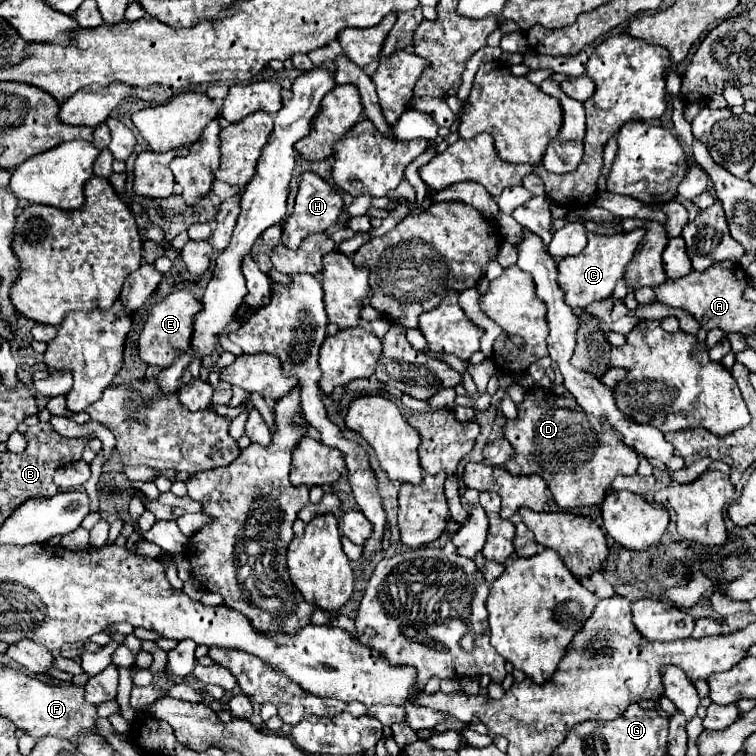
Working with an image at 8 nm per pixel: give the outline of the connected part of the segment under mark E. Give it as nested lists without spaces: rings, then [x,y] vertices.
[[[174,291],[164,301],[154,305],[148,311],[146,325],[138,339],[138,355],[144,363],[156,365],[160,369],[166,369],[172,365],[172,361],[190,349],[190,337],[192,337],[192,317],[202,309],[202,303],[190,293],[190,291]]]

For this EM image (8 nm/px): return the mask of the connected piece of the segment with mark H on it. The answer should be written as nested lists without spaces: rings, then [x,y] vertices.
[[[306,171],[300,177],[300,187],[298,187],[298,195],[296,195],[296,205],[294,205],[294,213],[284,221],[282,225],[282,243],[288,249],[298,249],[300,243],[312,235],[312,233],[320,233],[326,231],[330,225],[336,223],[338,215],[342,213],[344,201],[342,195],[336,187],[328,185],[324,179],[320,179],[316,173]]]

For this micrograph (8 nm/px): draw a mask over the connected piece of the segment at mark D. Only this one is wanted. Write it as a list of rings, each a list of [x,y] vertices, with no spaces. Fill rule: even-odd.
[[[534,387],[526,393],[524,401],[518,403],[518,417],[512,421],[506,421],[504,425],[504,437],[512,443],[516,455],[508,459],[506,469],[512,475],[540,475],[550,491],[558,507],[562,509],[574,509],[574,507],[592,507],[600,505],[612,485],[612,481],[618,475],[636,475],[638,469],[638,455],[628,447],[626,443],[620,443],[620,435],[616,431],[608,431],[604,427],[604,419],[596,419],[594,415],[588,415],[580,411],[580,405],[568,391],[562,395],[556,395],[552,389],[540,389]]]

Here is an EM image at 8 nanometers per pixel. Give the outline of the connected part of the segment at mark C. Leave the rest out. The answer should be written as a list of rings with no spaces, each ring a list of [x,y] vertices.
[[[636,229],[626,235],[598,235],[598,233],[588,233],[588,245],[584,247],[582,253],[574,257],[564,257],[558,263],[558,285],[564,291],[564,299],[570,307],[588,307],[594,301],[602,301],[612,295],[616,281],[624,275],[626,265],[630,263],[638,243],[644,237],[644,229]]]

